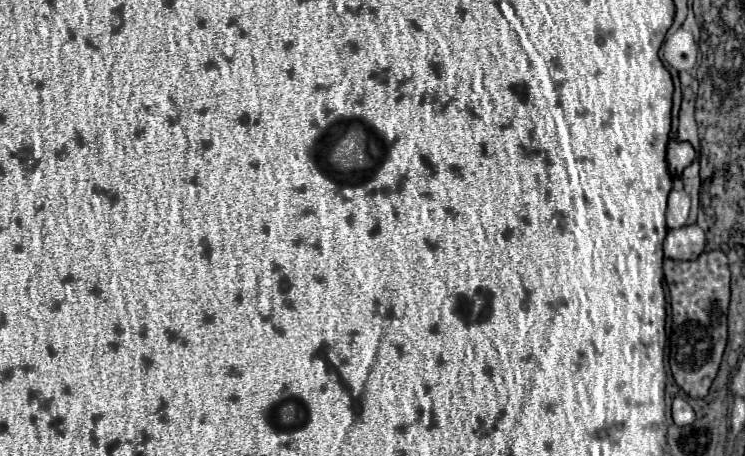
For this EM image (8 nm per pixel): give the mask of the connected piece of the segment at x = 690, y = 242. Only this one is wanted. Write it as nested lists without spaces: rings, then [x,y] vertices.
[[[681,226],[667,232],[663,252],[671,260],[697,260],[705,248],[705,232],[697,226]]]

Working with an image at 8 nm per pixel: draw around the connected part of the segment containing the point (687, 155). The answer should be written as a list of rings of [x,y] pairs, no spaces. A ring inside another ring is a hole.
[[[669,140],[667,146],[667,164],[669,164],[669,172],[673,178],[679,178],[683,168],[689,166],[695,158],[695,150],[689,142],[681,142],[681,140]]]

